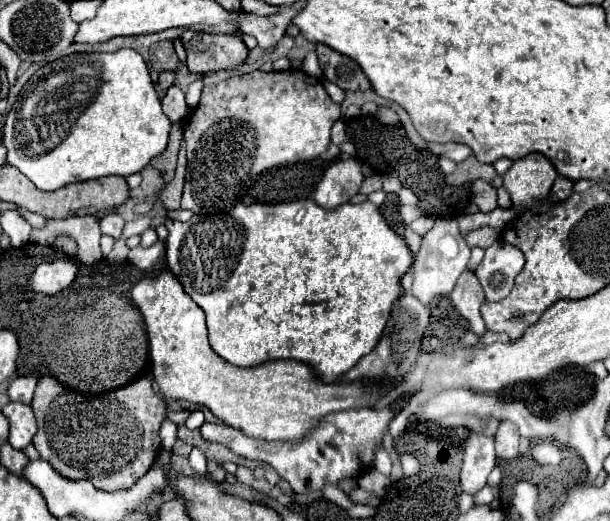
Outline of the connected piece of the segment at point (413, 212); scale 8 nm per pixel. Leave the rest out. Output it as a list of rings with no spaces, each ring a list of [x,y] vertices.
[[[404,205],[404,207],[400,209],[400,215],[402,215],[404,223],[406,223],[406,225],[410,225],[416,217],[422,217],[422,215],[424,215],[424,211],[422,211],[422,209],[418,209],[416,205],[414,205],[414,207],[412,207],[412,205]]]

